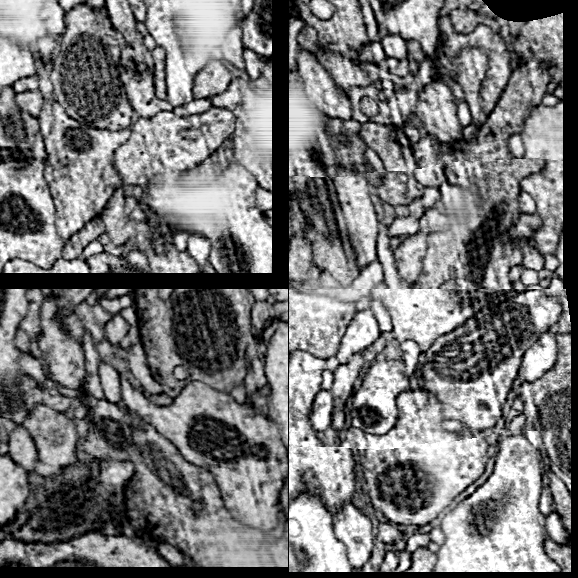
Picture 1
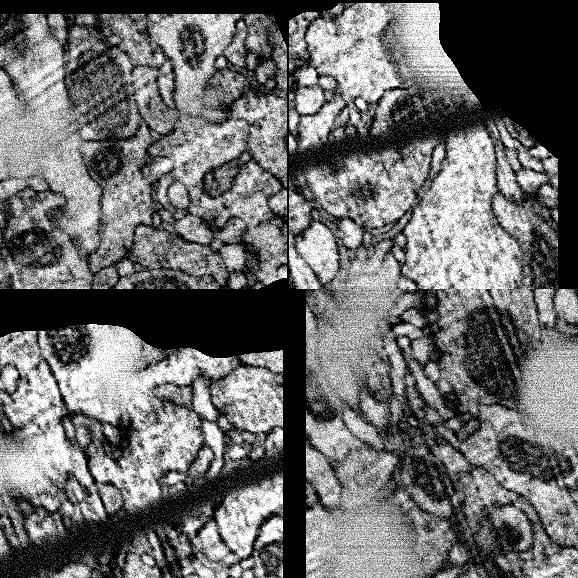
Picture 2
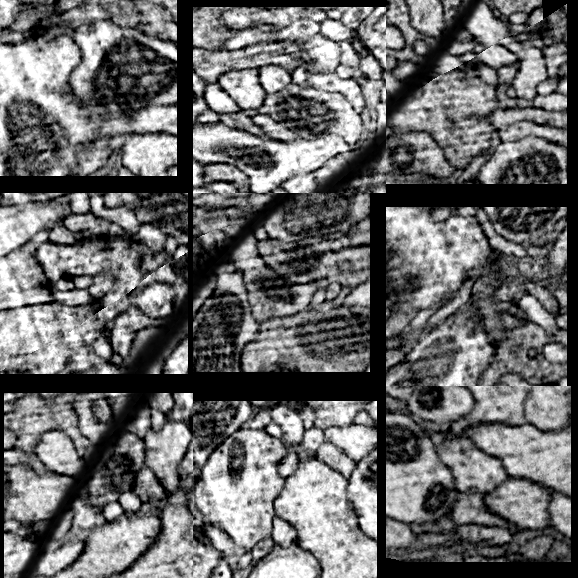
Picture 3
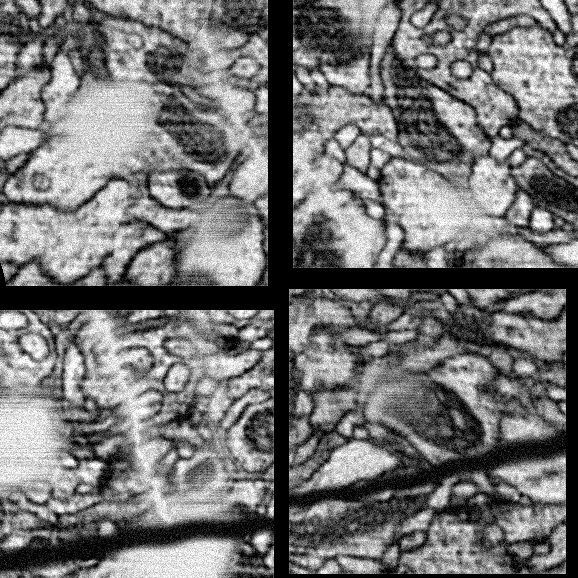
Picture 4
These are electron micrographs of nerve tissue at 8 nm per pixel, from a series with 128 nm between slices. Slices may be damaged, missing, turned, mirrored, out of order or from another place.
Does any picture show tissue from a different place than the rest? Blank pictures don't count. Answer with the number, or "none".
none

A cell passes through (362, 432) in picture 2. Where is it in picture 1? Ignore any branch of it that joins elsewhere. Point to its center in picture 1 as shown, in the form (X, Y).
(32, 368)

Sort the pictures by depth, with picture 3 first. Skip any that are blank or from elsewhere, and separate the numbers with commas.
3, 4, 1, 2

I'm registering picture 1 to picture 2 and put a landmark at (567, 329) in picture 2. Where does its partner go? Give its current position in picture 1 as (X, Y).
(273, 317)

